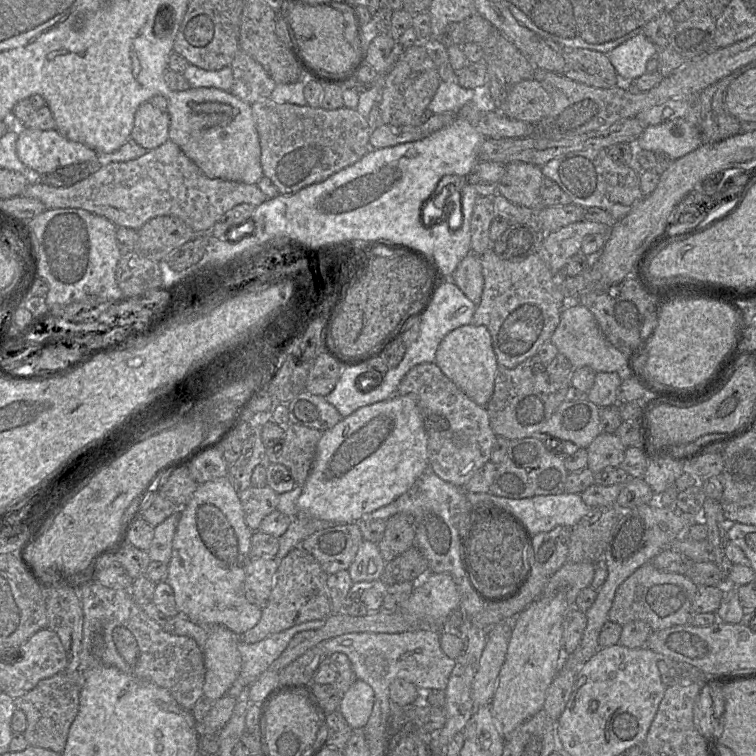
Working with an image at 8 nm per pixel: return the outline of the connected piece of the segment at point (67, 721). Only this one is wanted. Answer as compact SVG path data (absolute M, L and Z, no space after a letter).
M82 670L62 671L42 679L33 689L14 699L16 708L26 715L27 727L23 734L29 745L50 749L58 754L63 752L69 727L79 709L79 696L83 685Z

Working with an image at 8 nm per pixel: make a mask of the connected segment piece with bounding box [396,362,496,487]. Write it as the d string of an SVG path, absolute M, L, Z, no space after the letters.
M434 362L411 368L400 382L396 395L415 398L427 433L429 469L440 479L463 487L480 467L490 461L496 435L490 427L486 407L468 398Z

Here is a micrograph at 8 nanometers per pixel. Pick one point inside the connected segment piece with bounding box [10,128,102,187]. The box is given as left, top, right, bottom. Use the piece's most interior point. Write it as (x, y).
(64, 176)

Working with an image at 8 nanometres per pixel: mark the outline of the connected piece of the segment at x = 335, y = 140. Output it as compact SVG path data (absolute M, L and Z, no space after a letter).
M270 97L258 100L251 108L260 142L263 175L273 182L280 194L293 194L322 182L359 161L371 149L368 120L356 109L325 110L276 103Z

